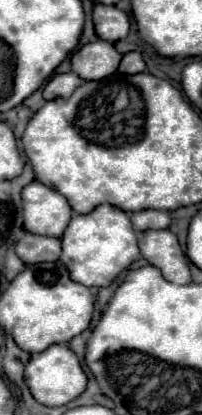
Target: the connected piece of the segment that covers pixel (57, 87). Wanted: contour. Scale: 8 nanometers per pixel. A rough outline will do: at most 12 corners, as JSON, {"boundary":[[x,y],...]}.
{"boundary":[[55,74],[43,90],[45,100],[71,96],[83,84],[79,76]]}

